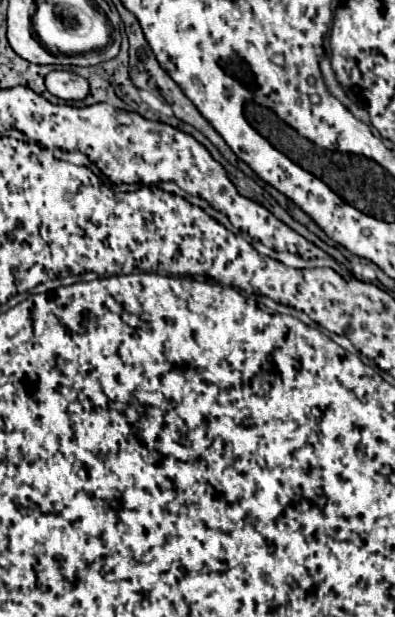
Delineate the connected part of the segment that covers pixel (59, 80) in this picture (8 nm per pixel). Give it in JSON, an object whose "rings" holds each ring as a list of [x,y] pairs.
{"rings":[[[52,71],[46,77],[46,89],[64,101],[82,101],[90,91],[84,77],[68,71]]]}

